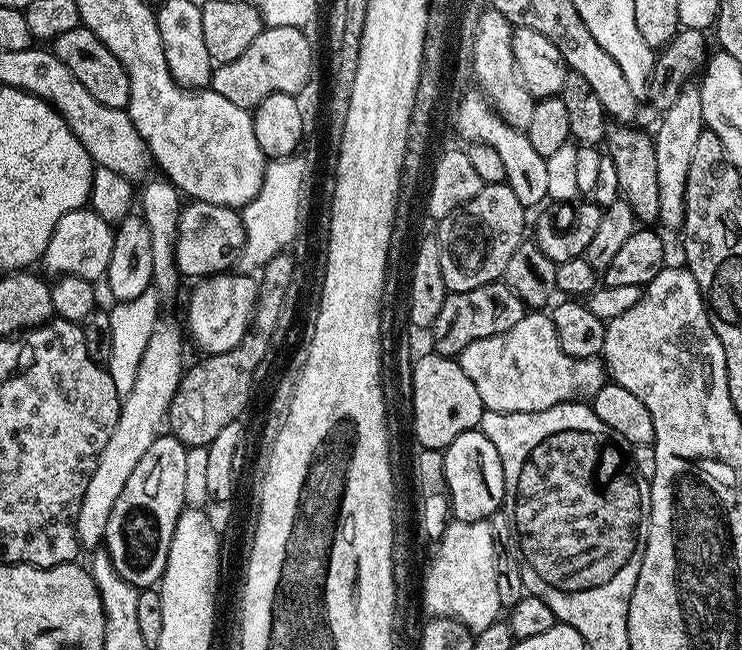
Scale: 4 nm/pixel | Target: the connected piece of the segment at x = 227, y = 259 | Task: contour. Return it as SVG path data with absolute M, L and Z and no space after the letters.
M201 200L185 203L180 210L180 235L176 241L176 266L181 277L203 278L224 274L240 259L244 247L244 221L235 208L223 208Z

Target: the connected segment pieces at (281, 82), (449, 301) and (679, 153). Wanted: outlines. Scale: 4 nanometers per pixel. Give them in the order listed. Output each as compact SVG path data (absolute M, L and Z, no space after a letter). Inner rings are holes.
M261 27L258 38L234 62L213 67L211 91L222 94L234 106L249 110L256 109L262 98L270 98L270 94L300 94L312 76L312 44L306 33L303 27Z
M503 282L478 286L474 290L465 292L448 292L442 302L442 310L438 310L438 318L430 329L432 340L436 343L435 351L442 356L459 357L460 352L466 350L466 346L491 336L502 336L514 326L518 326L518 322L522 322L525 314L526 309L522 298L518 298L518 294L514 294L514 290L510 290L510 286Z
M696 82L683 84L678 98L670 102L670 106L659 117L660 125L654 131L654 158L656 159L656 197L660 203L659 223L669 224L670 227L679 229L684 222L684 195L686 194L686 182L690 170L690 158L694 154L694 142L698 142L698 134L705 131L706 125L702 114L702 94L700 85Z

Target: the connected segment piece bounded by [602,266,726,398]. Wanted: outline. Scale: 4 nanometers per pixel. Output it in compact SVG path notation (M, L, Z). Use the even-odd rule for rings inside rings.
M665 266L643 289L640 301L630 310L618 314L613 320L607 321L604 330L604 350L602 360L608 363L611 379L618 386L630 390L634 398L640 398L644 388L648 386L648 364L654 366L658 358L658 350L668 338L678 336L696 336L700 348L710 348L716 354L718 364L726 362L720 360L722 342L718 334L714 334L714 326L708 317L708 306L700 292L698 282L694 282L694 274L687 266L671 268Z

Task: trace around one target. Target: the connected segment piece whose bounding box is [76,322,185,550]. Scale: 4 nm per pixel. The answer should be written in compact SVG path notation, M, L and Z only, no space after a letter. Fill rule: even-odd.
M157 323L136 367L134 386L130 386L130 390L123 393L118 426L114 426L114 434L110 434L106 450L102 450L94 474L86 486L82 506L76 515L76 539L81 549L96 550L103 545L106 522L110 522L110 510L114 510L114 502L118 502L118 494L122 494L126 478L134 474L134 466L142 462L142 454L150 450L150 446L165 427L168 407L180 385L182 369L185 367L183 364L184 348L180 342L179 330L172 324Z

